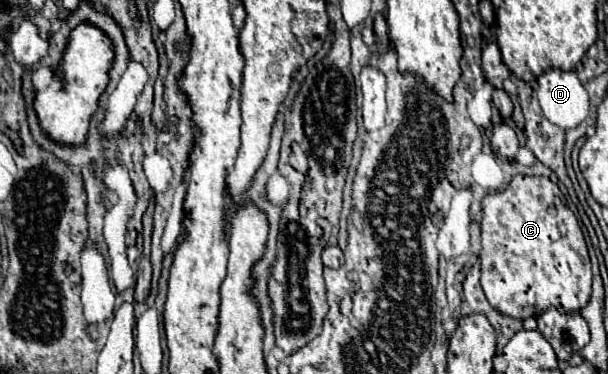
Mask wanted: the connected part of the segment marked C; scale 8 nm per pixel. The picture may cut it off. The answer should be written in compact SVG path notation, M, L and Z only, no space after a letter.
M515 175L511 179L511 183L503 189L503 191L493 191L489 195L483 197L481 201L481 207L483 207L483 219L481 219L481 253L479 253L479 259L481 259L481 287L489 299L489 303L493 307L497 307L497 311L509 315L509 317L515 317L515 319L525 319L525 317L537 317L541 315L541 311L545 311L545 307L557 307L559 311L579 311L587 301L589 301L589 295L591 295L591 263L589 263L589 253L587 253L587 245L585 245L585 237L583 237L583 231L573 215L573 211L569 209L567 201L565 201L565 195L561 193L561 189L549 179L549 177L535 177L535 175Z

